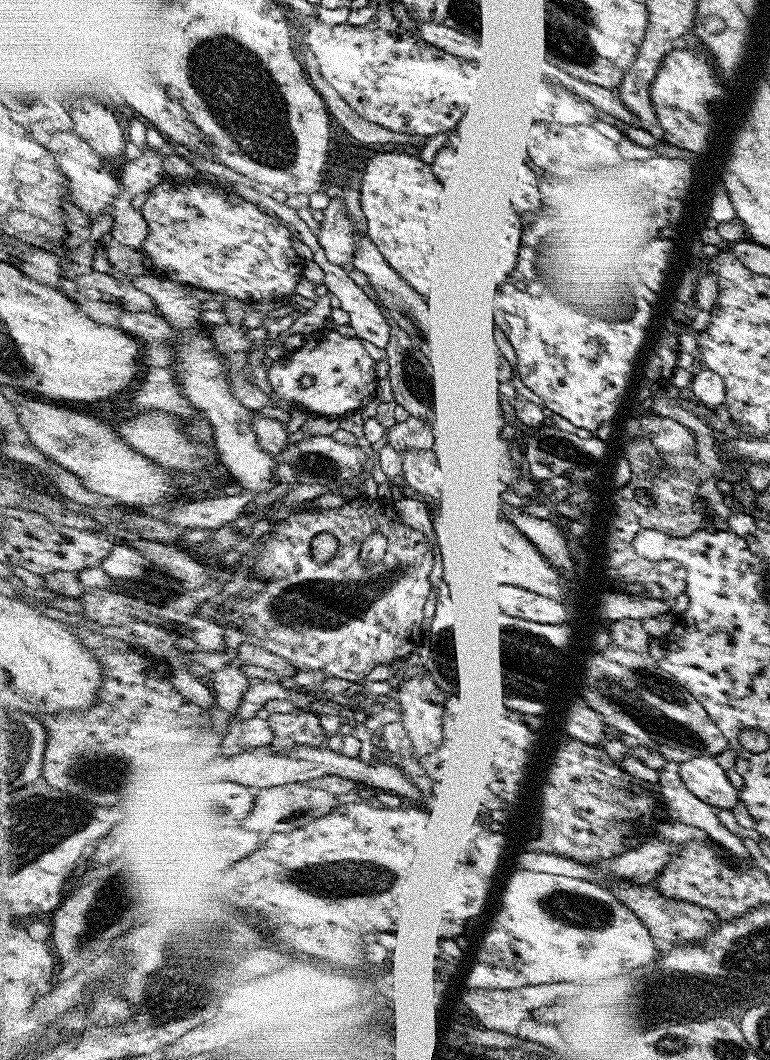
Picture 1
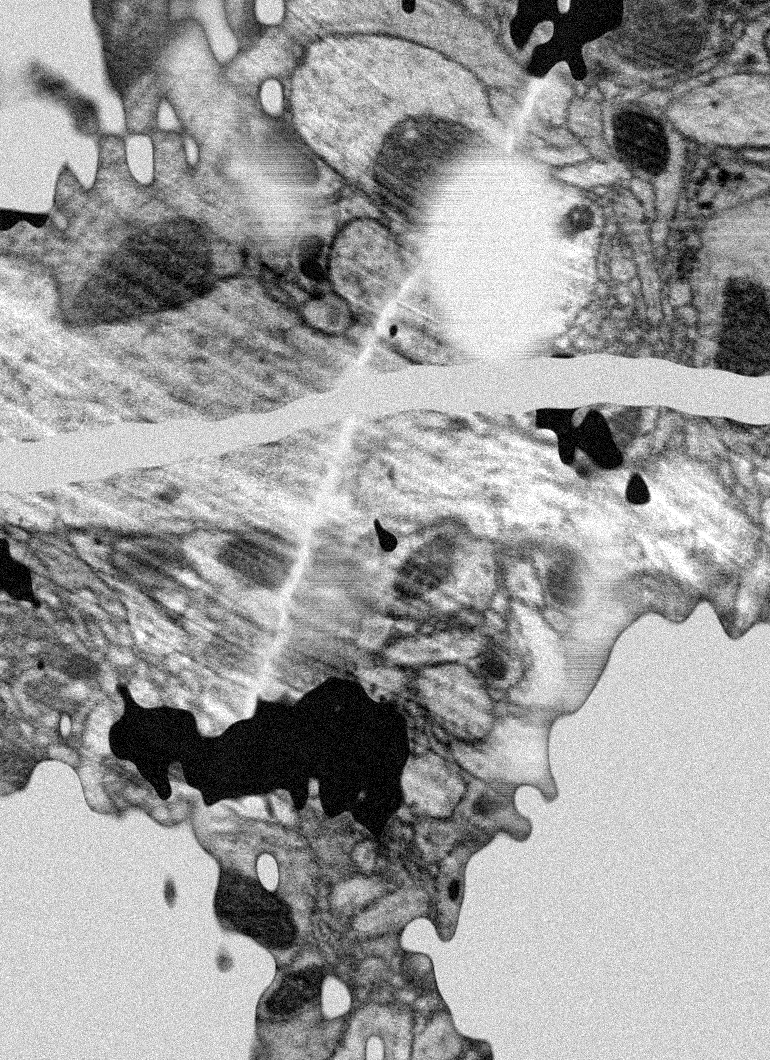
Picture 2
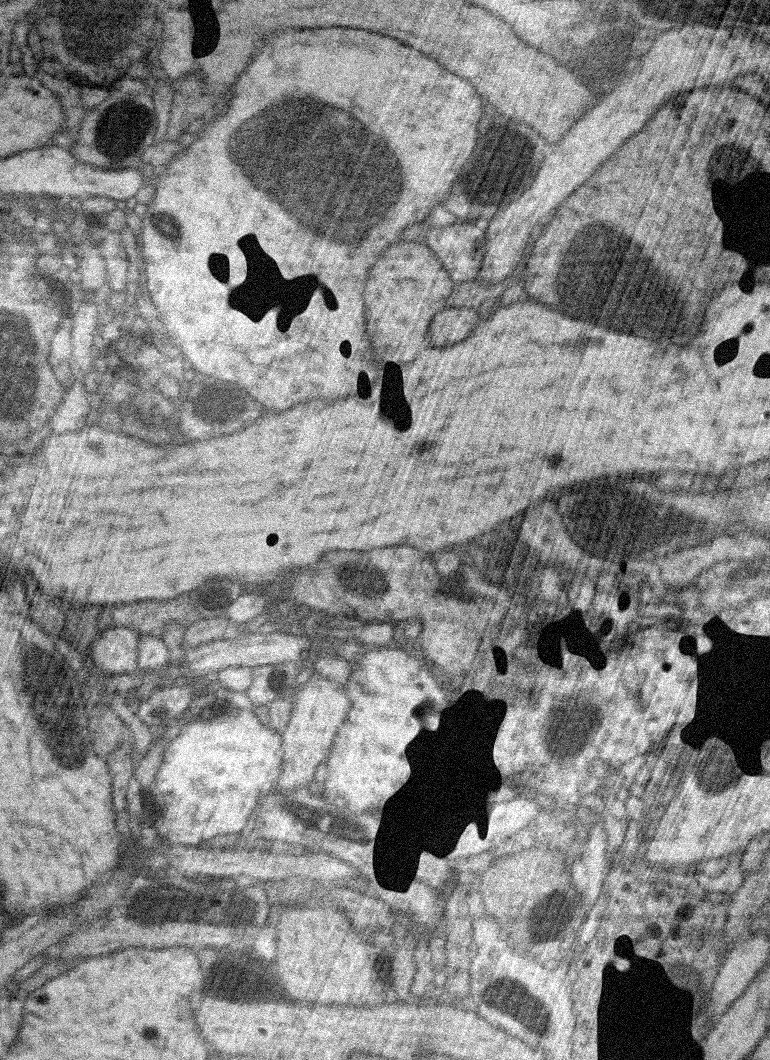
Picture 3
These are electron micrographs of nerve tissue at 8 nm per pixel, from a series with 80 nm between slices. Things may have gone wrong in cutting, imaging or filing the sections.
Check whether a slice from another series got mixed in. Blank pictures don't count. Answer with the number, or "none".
1

